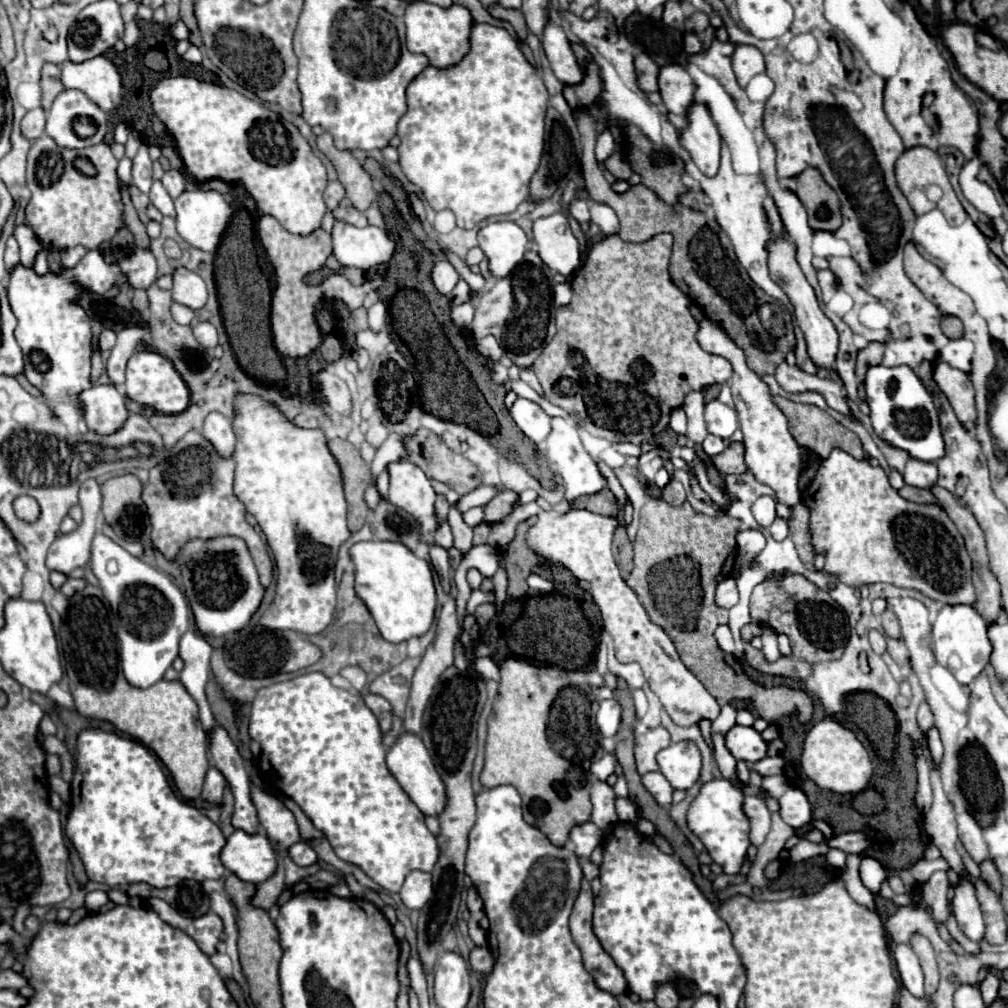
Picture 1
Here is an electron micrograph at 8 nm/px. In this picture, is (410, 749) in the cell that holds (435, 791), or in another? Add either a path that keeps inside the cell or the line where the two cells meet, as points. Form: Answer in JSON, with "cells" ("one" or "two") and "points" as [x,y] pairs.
{"cells":"one","points":[[438,787],[427,777]]}

